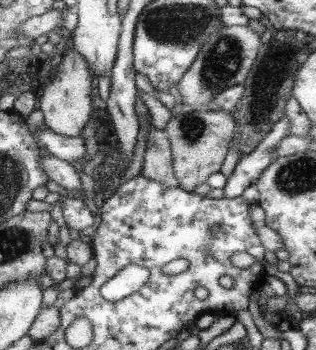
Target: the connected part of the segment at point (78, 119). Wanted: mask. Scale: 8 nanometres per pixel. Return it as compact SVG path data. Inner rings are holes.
M73 47L67 49L63 59L58 64L54 64L49 84L43 88L43 92L38 97L38 109L44 114L45 125L55 133L73 138L81 136L93 112L91 92L93 92L93 76L89 72L87 62Z

